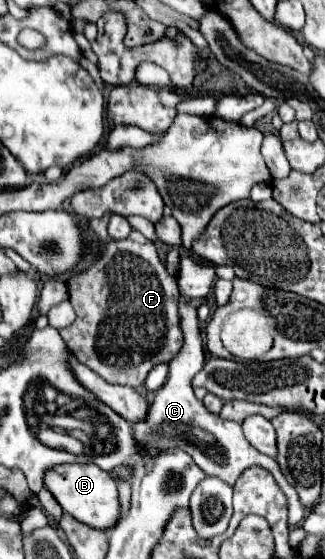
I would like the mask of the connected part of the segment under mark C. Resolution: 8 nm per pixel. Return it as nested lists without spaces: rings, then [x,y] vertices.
[[[181,257],[181,271],[177,277],[179,289],[181,289],[181,299],[179,299],[179,315],[181,315],[181,329],[185,335],[185,343],[181,347],[181,351],[175,355],[175,359],[169,365],[169,379],[167,383],[155,393],[153,403],[147,409],[147,417],[139,423],[133,425],[133,433],[135,433],[135,441],[139,445],[139,449],[143,453],[149,451],[163,451],[163,449],[171,449],[171,447],[179,447],[183,451],[187,451],[193,461],[207,473],[207,475],[215,475],[227,483],[235,483],[237,477],[253,465],[259,465],[263,469],[267,469],[273,477],[275,483],[279,485],[279,489],[283,489],[285,497],[287,497],[287,507],[289,507],[289,525],[295,527],[303,521],[305,517],[305,507],[301,505],[295,489],[287,483],[287,479],[283,477],[283,473],[279,471],[279,465],[275,459],[271,459],[269,455],[259,453],[243,435],[243,429],[239,423],[235,421],[225,421],[219,415],[213,415],[205,409],[205,405],[195,397],[193,387],[191,387],[191,379],[195,377],[195,373],[199,373],[199,369],[203,369],[205,365],[205,353],[203,353],[203,341],[199,335],[199,321],[197,321],[197,309],[195,307],[187,307],[185,303],[189,299],[195,297],[205,297],[211,291],[211,285],[215,281],[215,269],[213,267],[201,267],[197,263],[193,263],[189,257]]]

